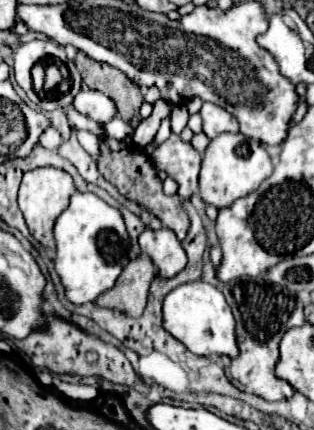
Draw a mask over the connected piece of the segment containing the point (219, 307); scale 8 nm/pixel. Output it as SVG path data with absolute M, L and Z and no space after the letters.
M202 280L182 284L174 288L164 298L164 330L170 332L176 340L180 340L190 352L196 356L210 356L210 354L226 354L230 358L236 358L238 346L236 346L236 332L234 332L234 316L232 310L224 298L224 294Z

